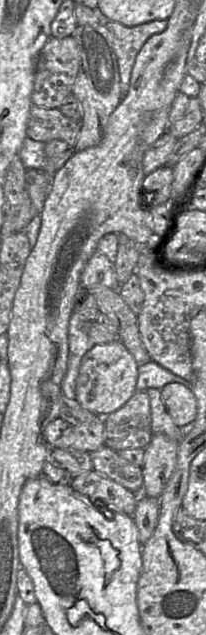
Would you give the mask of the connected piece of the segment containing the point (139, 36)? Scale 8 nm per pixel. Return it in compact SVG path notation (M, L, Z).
M168 19L154 20L135 27L108 21L106 27L111 34L118 61L122 99L129 90L132 68L138 53L151 36L162 33L167 25Z

